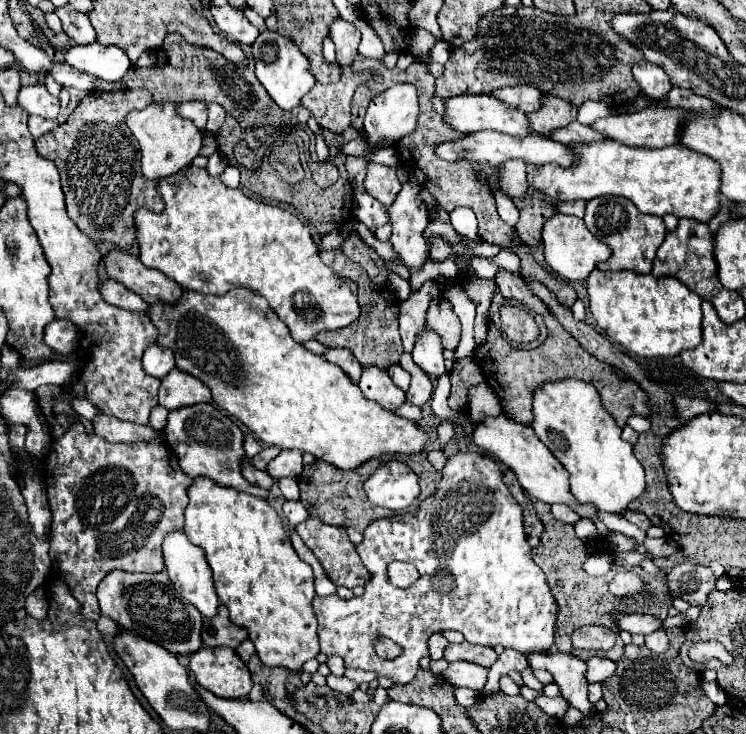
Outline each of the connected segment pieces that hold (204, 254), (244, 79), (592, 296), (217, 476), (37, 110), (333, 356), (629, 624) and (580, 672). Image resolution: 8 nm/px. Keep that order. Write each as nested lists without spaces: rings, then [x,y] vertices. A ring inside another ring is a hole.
[[[193,164],[181,168],[169,178],[159,180],[157,186],[165,202],[161,216],[141,210],[135,214],[139,258],[147,268],[163,272],[185,290],[213,296],[223,296],[223,292],[233,286],[245,286],[267,298],[275,314],[291,330],[295,342],[311,340],[315,334],[325,330],[345,328],[359,318],[361,306],[357,302],[357,284],[353,280],[337,276],[329,266],[321,262],[319,246],[315,244],[309,226],[289,210],[251,200],[243,194],[241,188],[227,188],[219,178],[211,176],[207,168],[197,168]]]
[[[173,32],[165,36],[163,50],[167,52],[167,64],[161,68],[137,68],[131,66],[131,70],[123,76],[123,82],[127,88],[141,88],[151,92],[153,104],[165,104],[165,102],[189,102],[189,100],[209,100],[221,104],[227,114],[235,116],[241,124],[241,128],[255,128],[255,126],[279,126],[279,124],[307,124],[311,118],[311,112],[305,106],[299,106],[291,112],[283,112],[281,108],[275,108],[271,96],[267,96],[267,90],[259,84],[253,60],[247,66],[237,66],[223,58],[221,54],[201,48],[195,44],[189,44],[181,34]]]
[[[593,270],[587,278],[587,294],[589,310],[597,326],[635,356],[677,356],[701,342],[701,298],[679,280],[657,280],[651,274],[635,274],[629,270]]]
[[[195,404],[195,406],[171,410],[163,432],[165,432],[167,444],[171,446],[171,450],[179,460],[181,470],[187,476],[191,476],[191,480],[205,476],[215,480],[219,486],[235,488],[259,498],[267,498],[267,490],[247,484],[247,480],[241,474],[241,460],[245,456],[241,428],[219,408],[213,408],[213,404]]]
[[[43,84],[23,86],[19,92],[19,106],[23,106],[31,116],[57,118],[59,114],[59,98],[51,96]]]
[[[327,348],[323,358],[329,360],[329,362],[335,362],[337,366],[341,366],[347,372],[347,376],[351,376],[353,382],[359,382],[359,376],[361,376],[363,368],[361,368],[359,360],[355,360],[351,350],[347,350],[347,348]]]
[[[613,612],[611,618],[619,626],[619,630],[627,630],[631,634],[651,634],[661,626],[653,616],[649,614],[627,614],[627,612]]]
[[[555,652],[555,654],[539,654],[527,658],[533,670],[547,670],[553,674],[555,682],[561,688],[563,698],[569,706],[581,710],[585,716],[593,712],[593,704],[587,700],[587,662],[579,660],[571,652]]]

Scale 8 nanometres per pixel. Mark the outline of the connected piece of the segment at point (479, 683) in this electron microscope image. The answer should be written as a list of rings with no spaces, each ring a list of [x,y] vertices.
[[[451,662],[443,678],[453,686],[463,686],[463,688],[481,692],[487,682],[487,668],[471,662]]]

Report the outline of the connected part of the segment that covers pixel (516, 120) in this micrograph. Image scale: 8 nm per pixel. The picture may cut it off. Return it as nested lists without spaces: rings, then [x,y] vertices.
[[[475,94],[475,96],[451,96],[449,100],[445,100],[445,114],[443,114],[443,122],[449,124],[451,128],[455,128],[461,134],[467,132],[477,132],[477,130],[497,130],[509,136],[527,136],[529,134],[529,124],[527,124],[527,116],[525,112],[519,112],[517,108],[511,108],[509,104],[503,104],[491,96],[483,96],[483,94]]]

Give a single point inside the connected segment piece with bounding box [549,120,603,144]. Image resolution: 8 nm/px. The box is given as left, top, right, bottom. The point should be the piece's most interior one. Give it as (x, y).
(575, 132)

